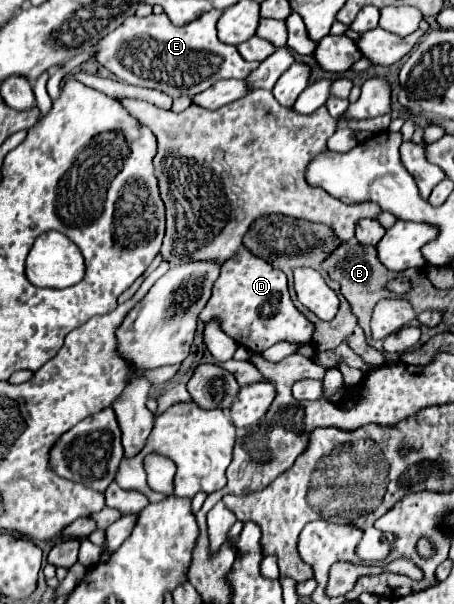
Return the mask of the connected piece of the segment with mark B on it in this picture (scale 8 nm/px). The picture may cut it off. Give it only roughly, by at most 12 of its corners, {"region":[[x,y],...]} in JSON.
{"region":[[343,242],[323,268],[339,282],[375,350],[375,304],[395,298],[383,286],[401,276],[381,266],[375,246]]}

